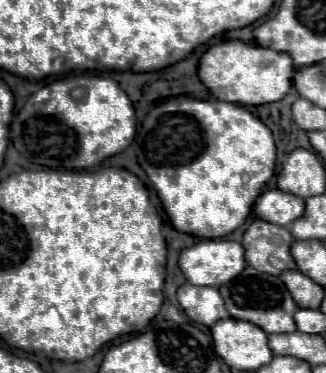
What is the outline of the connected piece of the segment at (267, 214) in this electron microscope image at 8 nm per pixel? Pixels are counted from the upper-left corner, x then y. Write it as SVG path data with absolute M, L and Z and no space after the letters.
M279 188L263 192L253 206L253 214L257 218L263 218L265 222L279 226L289 226L295 218L303 214L303 210L305 210L303 198L287 194Z

